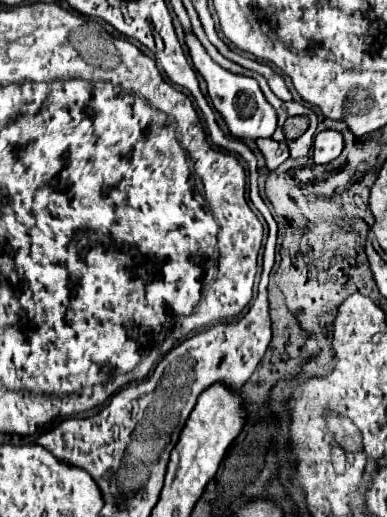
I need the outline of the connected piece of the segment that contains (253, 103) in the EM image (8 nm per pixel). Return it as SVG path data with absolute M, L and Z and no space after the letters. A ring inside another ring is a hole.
M186 32L184 36L186 40L186 46L188 46L188 52L190 52L190 58L192 58L192 64L194 68L202 74L202 78L206 80L208 84L208 94L210 94L210 102L214 104L214 108L222 114L222 118L226 120L228 124L228 130L232 136L236 138L266 138L266 136L272 136L274 130L276 130L276 124L278 124L278 116L276 116L276 110L272 108L270 102L266 102L258 82L254 78L248 78L248 76L240 76L240 74L232 74L224 68L220 68L204 50L204 46L198 42L198 38L190 32Z

